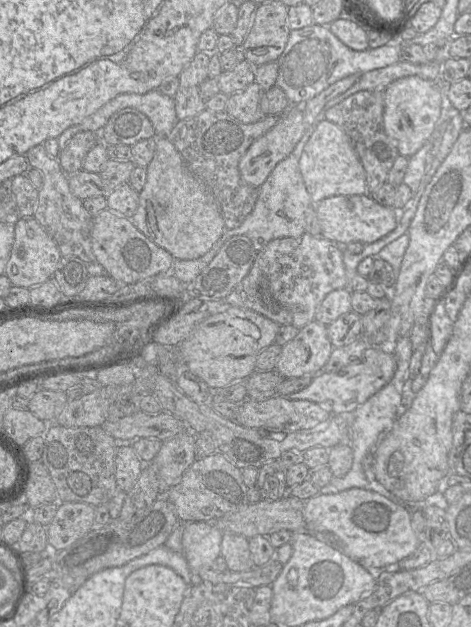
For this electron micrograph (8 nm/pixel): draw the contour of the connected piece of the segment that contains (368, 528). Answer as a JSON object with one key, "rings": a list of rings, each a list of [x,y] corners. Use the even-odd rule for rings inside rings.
{"rings":[[[350,488],[335,494],[318,493],[305,501],[303,517],[308,532],[331,533],[338,549],[371,572],[395,568],[420,543],[411,525],[411,513],[367,489]]]}

